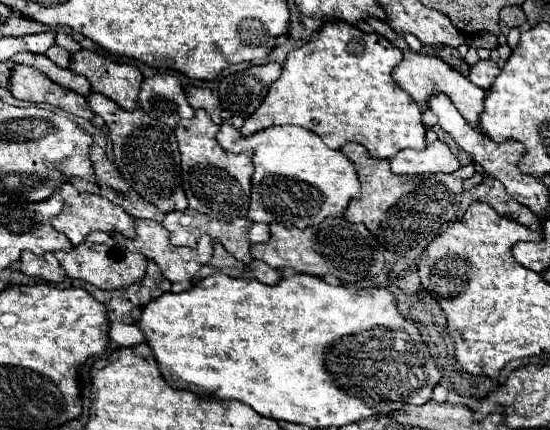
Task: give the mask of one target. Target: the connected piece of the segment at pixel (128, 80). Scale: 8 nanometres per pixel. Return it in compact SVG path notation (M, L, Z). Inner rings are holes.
M78 50L70 58L70 70L88 78L92 92L104 94L124 110L138 108L138 92L144 76L136 66L112 62L92 50Z

